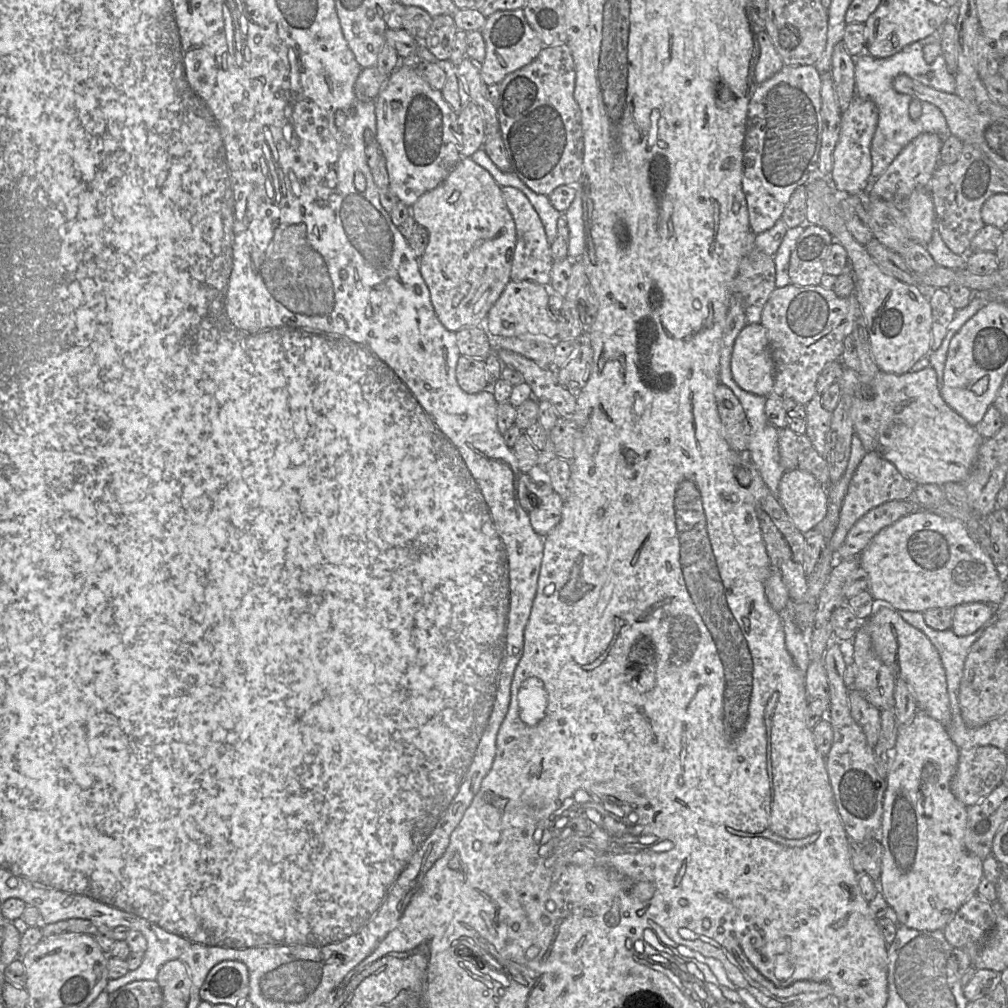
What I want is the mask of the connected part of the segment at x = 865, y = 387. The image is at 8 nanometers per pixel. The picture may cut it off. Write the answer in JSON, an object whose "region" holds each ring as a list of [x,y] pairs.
{"region":[[[931,366],[901,375],[879,371],[874,376],[862,375],[843,367],[837,382],[841,393],[851,397],[851,417],[855,433],[866,452],[874,452],[892,463],[904,478],[916,486],[926,484],[942,486],[948,482],[963,483],[966,480],[984,439],[976,427],[971,426],[945,403],[937,385],[937,374]]]}

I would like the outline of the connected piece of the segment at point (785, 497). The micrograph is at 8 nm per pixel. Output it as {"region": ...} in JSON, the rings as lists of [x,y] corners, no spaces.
{"region":[[[804,470],[785,471],[778,486],[778,500],[795,527],[809,534],[827,514],[827,489]]]}

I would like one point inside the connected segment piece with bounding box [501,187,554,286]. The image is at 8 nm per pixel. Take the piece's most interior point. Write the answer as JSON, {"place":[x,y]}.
{"place":[532,261]}

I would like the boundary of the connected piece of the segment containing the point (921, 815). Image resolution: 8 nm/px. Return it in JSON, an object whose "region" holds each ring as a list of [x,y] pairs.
{"region":[[[918,710],[912,720],[899,726],[897,739],[892,750],[892,763],[886,778],[886,790],[883,800],[883,814],[881,821],[881,844],[883,847],[882,870],[880,881],[882,894],[888,905],[895,911],[899,925],[918,931],[943,930],[954,918],[960,907],[974,894],[981,879],[984,877],[983,860],[977,855],[969,852],[964,844],[964,835],[967,824],[967,807],[962,804],[951,792],[950,784],[954,777],[959,759],[959,749],[950,739],[945,727],[938,721],[931,718],[925,712]]]}

